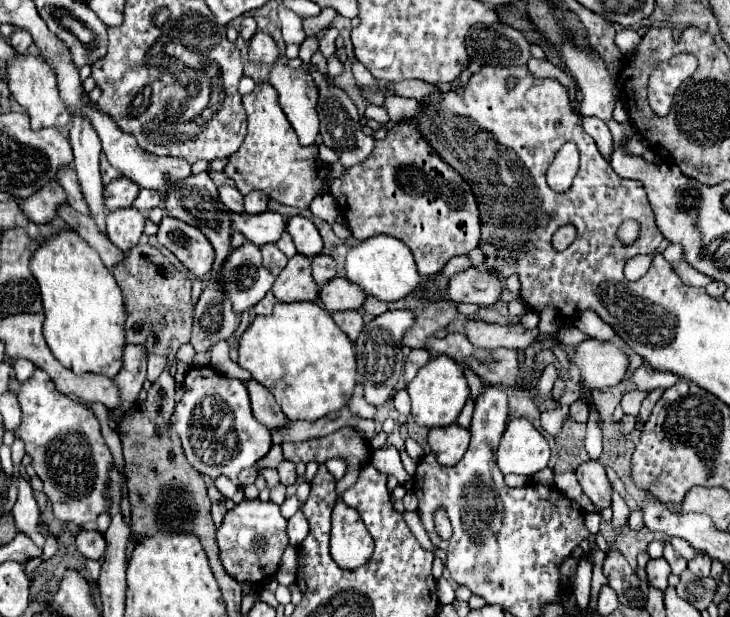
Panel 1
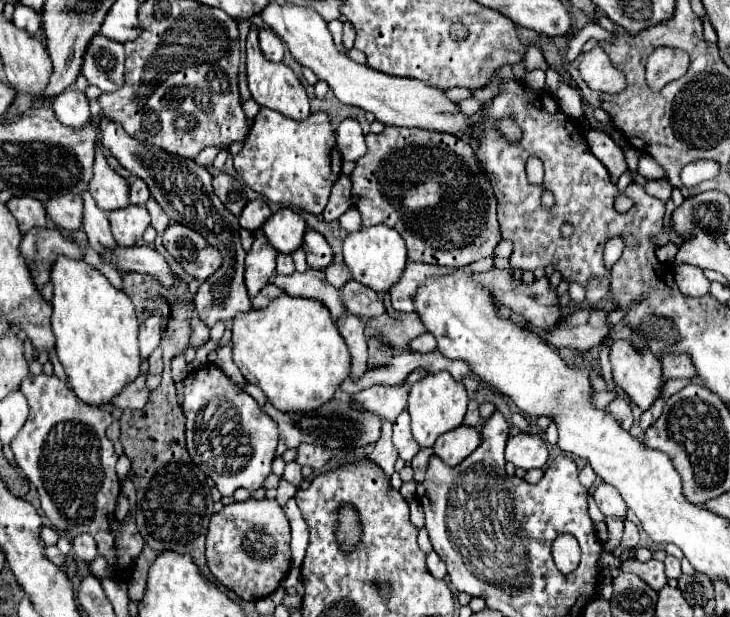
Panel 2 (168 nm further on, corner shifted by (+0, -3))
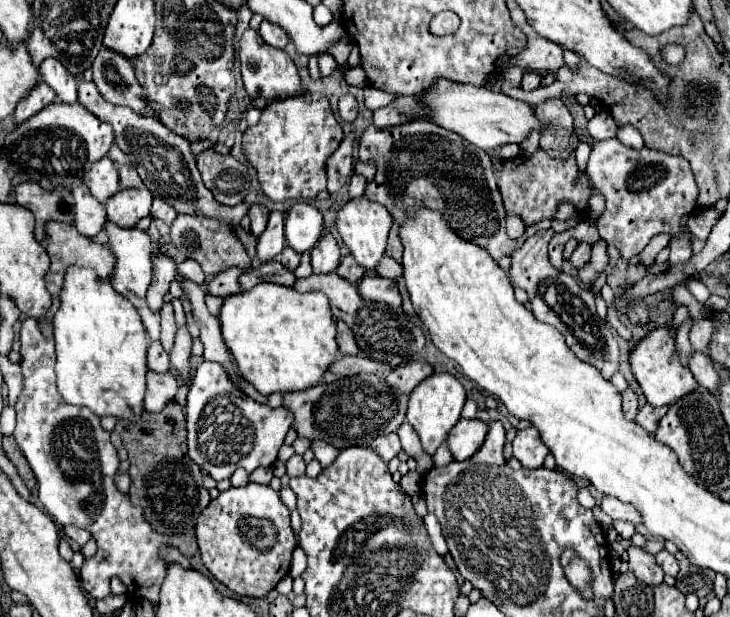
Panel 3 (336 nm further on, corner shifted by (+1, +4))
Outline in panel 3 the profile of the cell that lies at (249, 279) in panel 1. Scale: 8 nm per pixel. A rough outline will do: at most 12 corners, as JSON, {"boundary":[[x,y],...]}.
{"boundary":[[271,212],[257,236],[259,262],[275,260],[285,246],[283,214]]}

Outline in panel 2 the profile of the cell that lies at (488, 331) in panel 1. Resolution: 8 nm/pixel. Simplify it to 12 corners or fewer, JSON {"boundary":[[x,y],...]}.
{"boundary":[[584,307],[548,331],[546,343],[588,351],[610,331],[608,313]]}

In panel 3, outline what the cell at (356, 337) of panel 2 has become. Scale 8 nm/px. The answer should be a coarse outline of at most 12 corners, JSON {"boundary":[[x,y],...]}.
{"boundary":[[343,320],[337,322],[337,344],[343,356],[359,352],[355,336]]}

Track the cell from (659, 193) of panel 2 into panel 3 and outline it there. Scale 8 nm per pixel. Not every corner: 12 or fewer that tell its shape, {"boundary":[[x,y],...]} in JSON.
{"boundary":[[597,140],[599,236],[623,260],[681,236],[697,184],[681,156]]}

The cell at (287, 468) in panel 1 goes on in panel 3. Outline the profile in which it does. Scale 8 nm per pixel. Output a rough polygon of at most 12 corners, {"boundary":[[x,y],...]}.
{"boundary":[[295,454],[287,460],[289,478],[305,474],[303,456]]}

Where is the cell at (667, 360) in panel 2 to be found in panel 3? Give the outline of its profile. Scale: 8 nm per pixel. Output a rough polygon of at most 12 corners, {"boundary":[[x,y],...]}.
{"boundary":[[693,322],[689,340],[695,352],[705,352],[713,322]]}

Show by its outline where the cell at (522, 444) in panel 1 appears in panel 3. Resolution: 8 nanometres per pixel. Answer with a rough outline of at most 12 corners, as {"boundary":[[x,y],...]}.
{"boundary":[[535,426],[517,430],[513,456],[539,468],[549,448]]}

